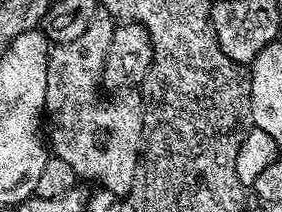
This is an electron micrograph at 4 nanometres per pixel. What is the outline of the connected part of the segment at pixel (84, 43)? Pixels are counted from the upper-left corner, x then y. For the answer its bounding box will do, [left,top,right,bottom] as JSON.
[44,16,144,196]

